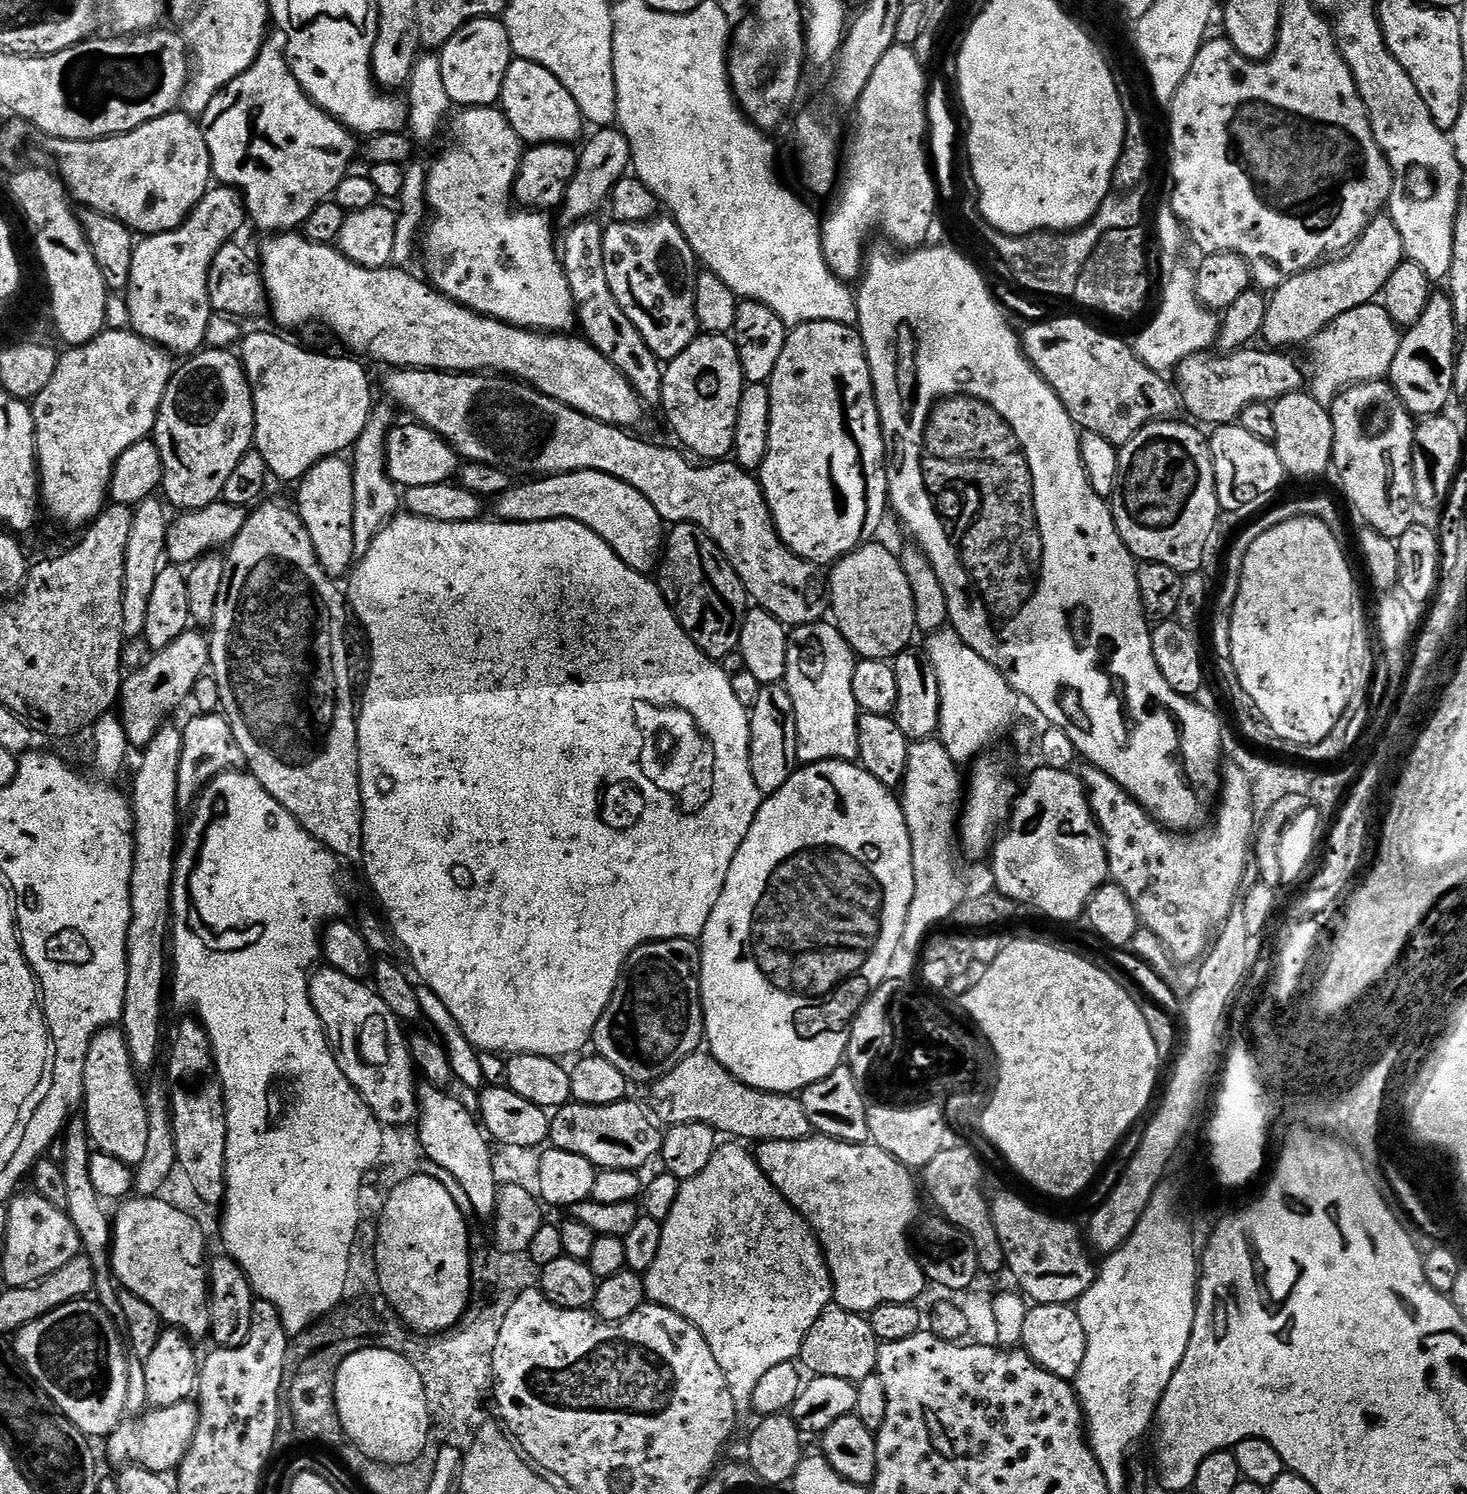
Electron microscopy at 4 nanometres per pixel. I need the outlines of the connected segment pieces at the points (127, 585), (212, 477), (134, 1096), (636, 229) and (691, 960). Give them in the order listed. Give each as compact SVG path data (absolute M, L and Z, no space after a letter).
M151 497L137 505L133 511L130 536L126 544L126 561L123 563L122 626L125 639L128 640L139 639L144 633L154 580L162 567L167 549L170 520L166 518L163 507L165 505L157 497Z
M205 347L181 364L166 386L154 439L164 467L163 499L180 508L176 510L191 510L215 504L223 497L230 473L253 447L255 404L235 351Z
M116 1026L103 1028L90 1042L90 1050L85 1058L82 1119L87 1124L88 1139L95 1151L105 1152L110 1154L110 1158L118 1158L124 1164L135 1166L140 1163L146 1151L147 1104L144 1101L145 1089L136 1081L138 1073L132 1064L123 1031Z
M660 214L651 220L609 223L604 229L604 253L606 282L610 282L610 290L614 298L618 298L618 306L622 306L626 318L634 322L634 330L642 334L646 346L650 346L657 360L667 362L678 358L678 354L682 354L682 350L686 350L698 335L694 302L698 261L676 221L671 215Z
M654 940L635 948L592 1032L595 1055L618 1066L633 1085L651 1086L697 1051L703 1040L697 945L690 940Z

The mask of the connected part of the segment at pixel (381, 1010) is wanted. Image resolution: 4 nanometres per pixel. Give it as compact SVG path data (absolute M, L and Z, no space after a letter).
M329 966L315 969L308 980L308 997L314 1006L315 1013L323 1024L328 1044L335 1054L339 1069L354 1086L356 1092L367 1108L371 1110L387 1127L401 1127L415 1121L418 1111L416 1067L412 1063L412 1055L407 1035L402 1032L403 1025L396 1015L386 1006L375 989L365 981L356 980Z

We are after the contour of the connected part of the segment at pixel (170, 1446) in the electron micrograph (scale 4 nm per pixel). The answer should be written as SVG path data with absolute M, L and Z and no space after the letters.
M185 1402L165 1408L152 1408L139 1418L125 1419L106 1438L108 1456L116 1466L135 1466L161 1474L175 1473L196 1432L197 1415L197 1405Z

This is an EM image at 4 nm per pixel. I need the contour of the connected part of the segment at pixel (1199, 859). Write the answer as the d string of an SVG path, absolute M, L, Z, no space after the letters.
M1229 763L1223 769L1220 795L1214 808L1216 825L1205 836L1196 837L1196 834L1192 834L1187 838L1177 838L1164 825L1158 823L1122 786L1118 786L1114 778L1110 778L1102 770L1084 766L1084 769L1079 769L1078 775L1088 791L1092 813L1104 836L1111 883L1126 890L1126 898L1130 898L1141 925L1149 928L1160 939L1161 946L1173 961L1183 965L1204 960L1218 929L1230 914L1231 908L1237 905L1243 872L1250 861L1250 851L1258 832L1258 813L1252 801L1251 777L1238 765Z

